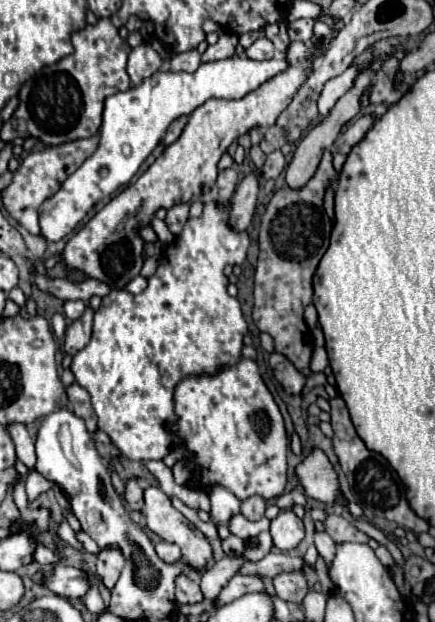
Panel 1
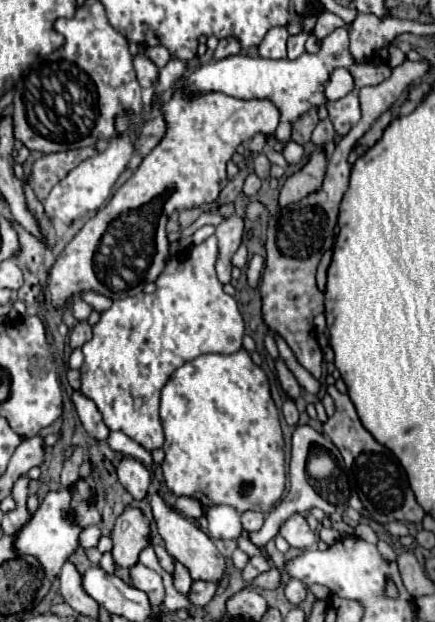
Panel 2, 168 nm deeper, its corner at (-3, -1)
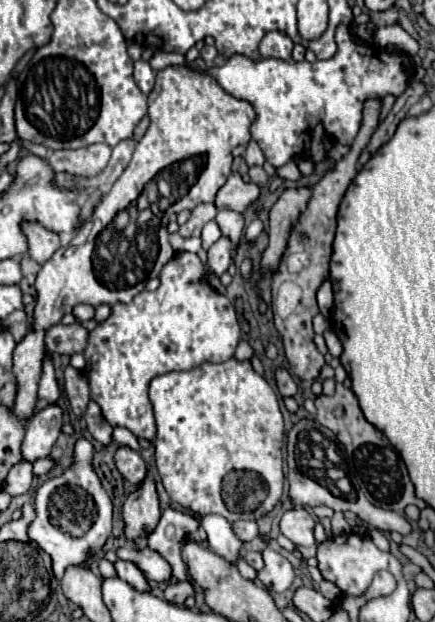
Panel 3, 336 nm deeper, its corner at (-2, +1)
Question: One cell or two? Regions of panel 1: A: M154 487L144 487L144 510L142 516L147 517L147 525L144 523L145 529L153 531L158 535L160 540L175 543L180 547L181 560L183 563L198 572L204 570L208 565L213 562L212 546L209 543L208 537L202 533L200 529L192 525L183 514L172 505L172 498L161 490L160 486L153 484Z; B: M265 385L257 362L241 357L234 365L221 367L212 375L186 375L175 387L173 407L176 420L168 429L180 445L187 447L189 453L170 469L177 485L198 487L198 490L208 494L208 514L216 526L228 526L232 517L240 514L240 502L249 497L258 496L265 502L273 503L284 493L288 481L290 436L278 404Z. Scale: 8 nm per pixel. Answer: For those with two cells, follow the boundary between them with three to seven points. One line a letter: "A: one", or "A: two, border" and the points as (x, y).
A: one
B: two, border (208, 494), (218, 484), (227, 488), (240, 501)

